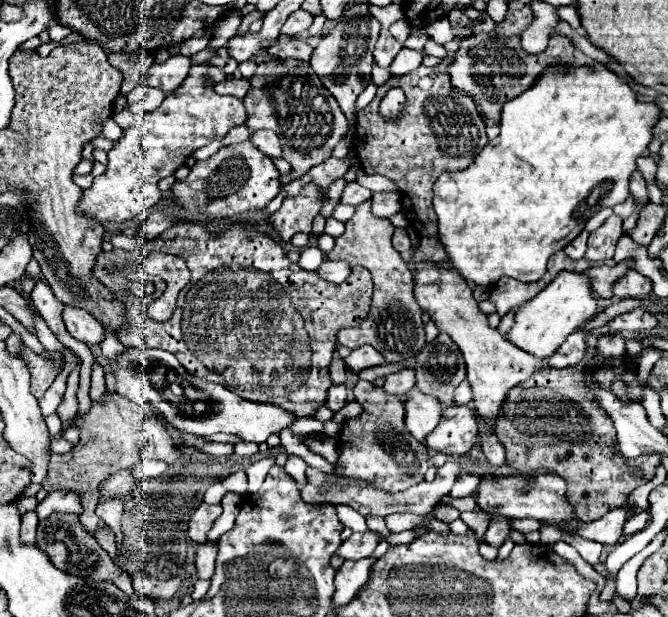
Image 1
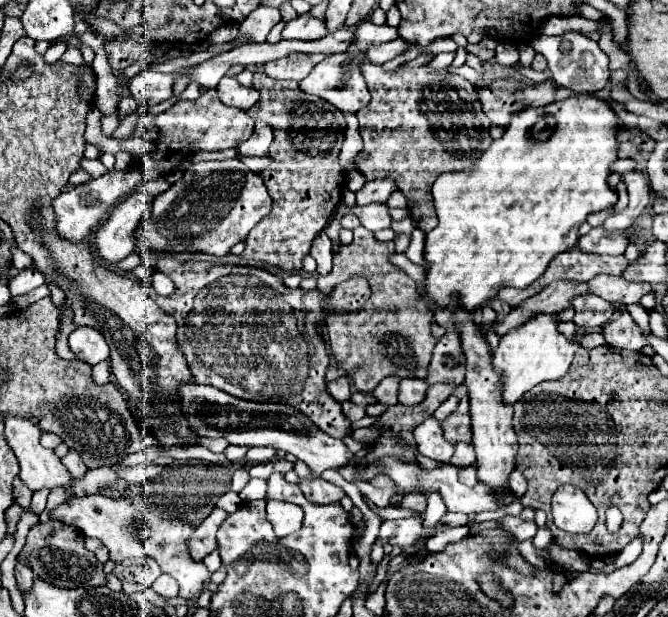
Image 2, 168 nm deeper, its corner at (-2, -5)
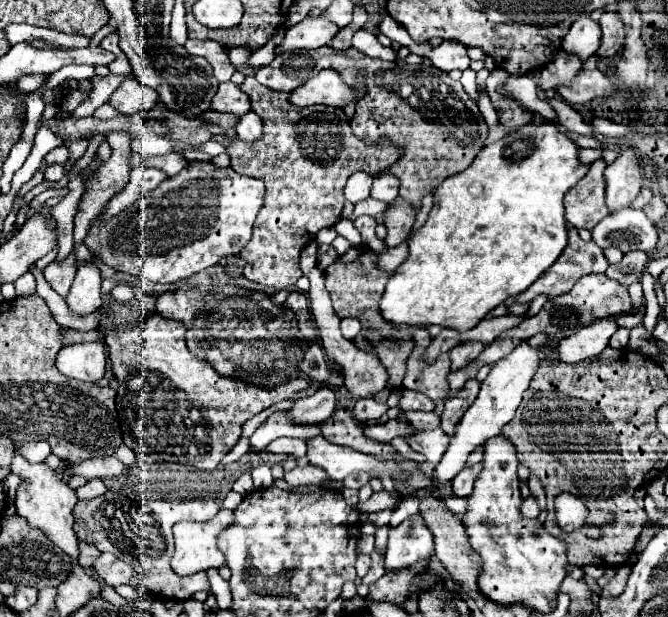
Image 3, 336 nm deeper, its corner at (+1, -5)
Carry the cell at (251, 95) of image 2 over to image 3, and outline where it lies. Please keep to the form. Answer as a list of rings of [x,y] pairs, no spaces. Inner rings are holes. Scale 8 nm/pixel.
[[[225,82],[225,84],[219,84],[219,90],[213,96],[213,102],[211,102],[209,110],[243,116],[251,110],[251,102],[249,102],[247,94],[241,92],[239,86],[235,86],[233,82]]]

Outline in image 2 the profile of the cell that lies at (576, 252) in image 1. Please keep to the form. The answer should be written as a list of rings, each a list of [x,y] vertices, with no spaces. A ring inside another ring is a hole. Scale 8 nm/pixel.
[[[592,228],[586,236],[580,236],[578,248],[586,254],[624,254],[630,236],[630,230],[626,230],[626,234],[614,234],[614,238],[606,238],[602,228]]]

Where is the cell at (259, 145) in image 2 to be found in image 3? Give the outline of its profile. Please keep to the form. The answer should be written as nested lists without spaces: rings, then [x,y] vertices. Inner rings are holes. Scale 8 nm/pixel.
[[[247,112],[245,116],[241,116],[239,124],[235,126],[235,132],[237,132],[237,136],[243,138],[243,140],[259,138],[259,134],[263,132],[263,120],[261,120],[255,112]]]

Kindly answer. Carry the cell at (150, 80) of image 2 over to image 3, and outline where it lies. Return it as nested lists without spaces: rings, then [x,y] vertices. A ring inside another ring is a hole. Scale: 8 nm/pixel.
[[[129,76],[111,94],[109,104],[115,110],[119,110],[121,114],[131,116],[131,114],[141,112],[141,110],[153,110],[155,104],[157,104],[157,98],[155,98],[153,90],[149,90],[145,86],[139,86],[139,82],[135,82],[135,78]]]

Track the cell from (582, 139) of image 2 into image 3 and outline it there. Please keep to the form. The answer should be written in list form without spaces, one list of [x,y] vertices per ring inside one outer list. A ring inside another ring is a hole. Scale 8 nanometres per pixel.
[[[553,122],[527,126],[523,132],[507,134],[485,146],[463,174],[447,178],[435,190],[435,206],[427,222],[409,236],[409,256],[385,286],[379,300],[381,316],[395,326],[427,328],[437,324],[465,332],[475,328],[501,302],[527,290],[567,246],[563,196],[589,168],[577,160],[577,154],[575,142]]]

